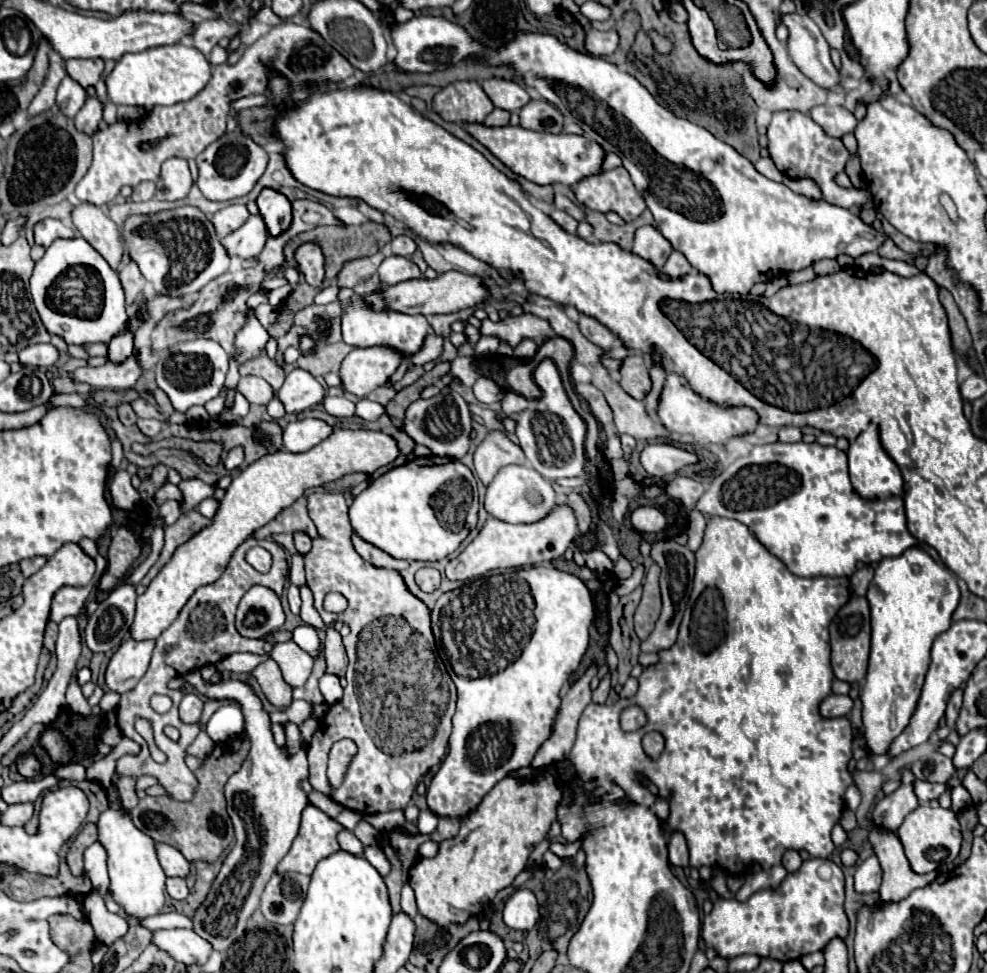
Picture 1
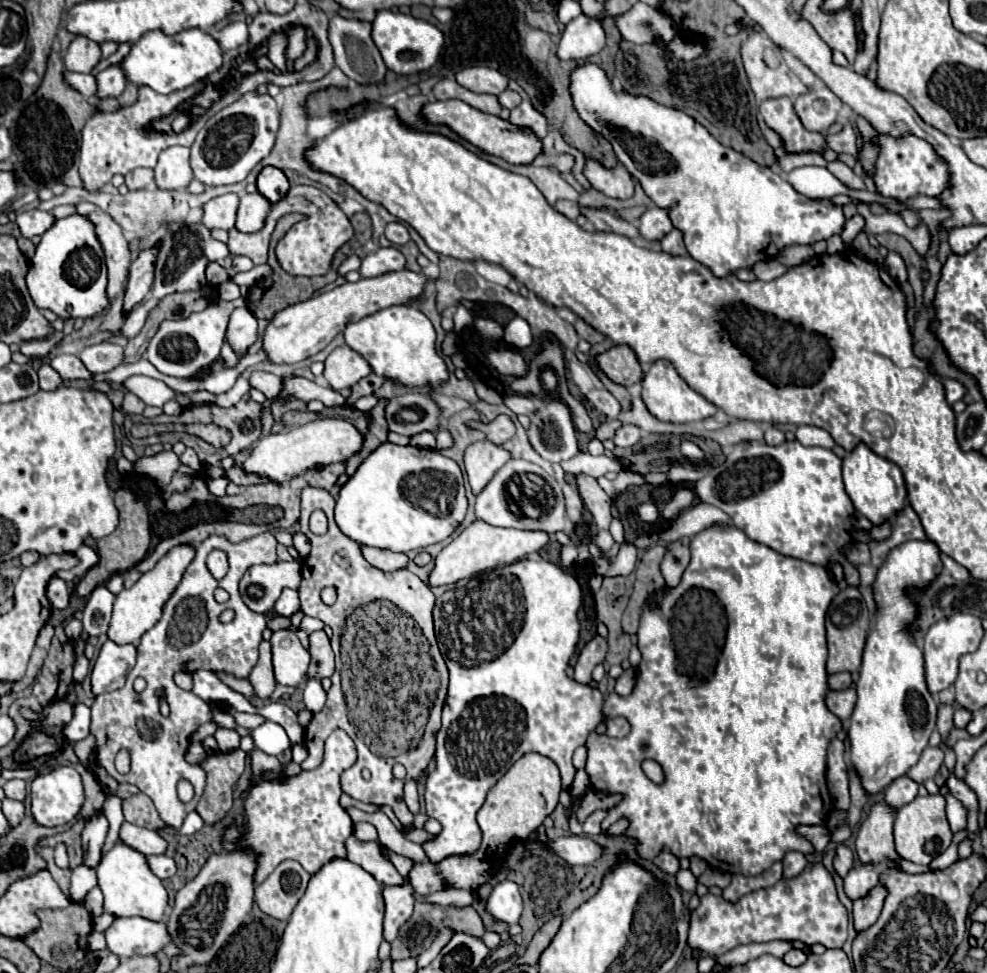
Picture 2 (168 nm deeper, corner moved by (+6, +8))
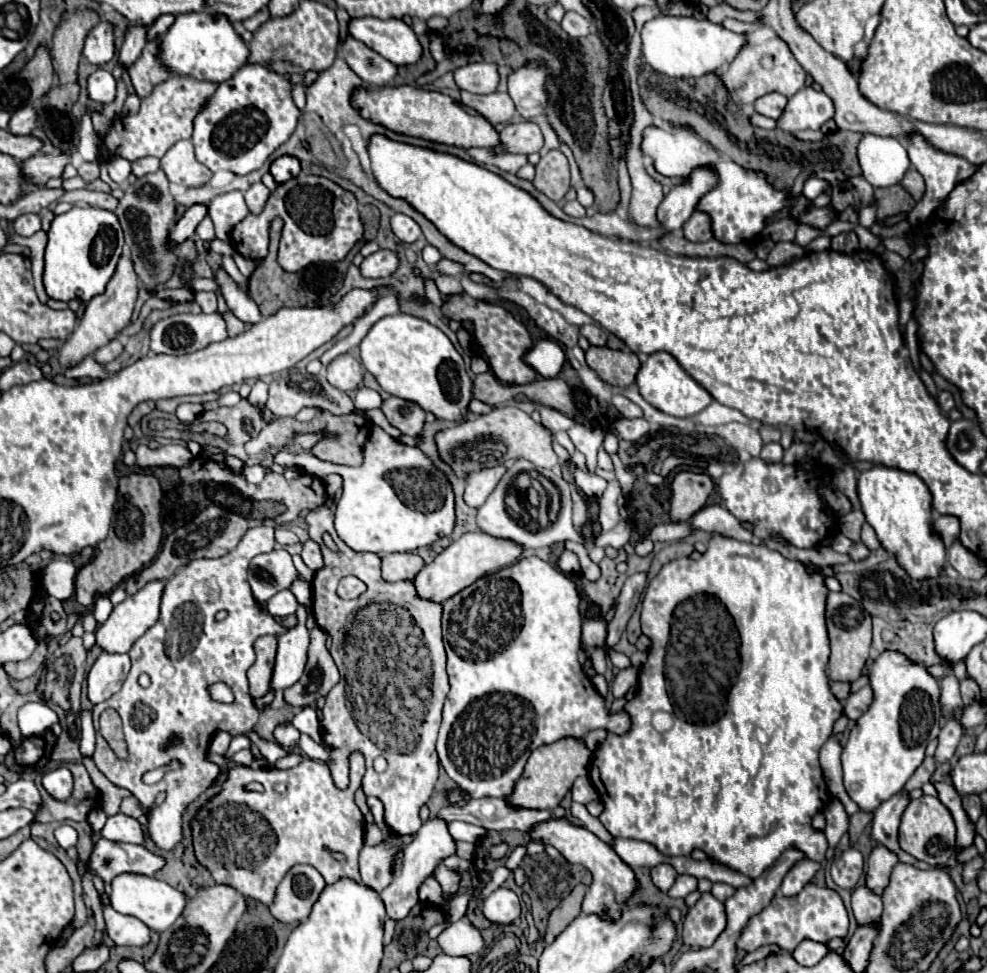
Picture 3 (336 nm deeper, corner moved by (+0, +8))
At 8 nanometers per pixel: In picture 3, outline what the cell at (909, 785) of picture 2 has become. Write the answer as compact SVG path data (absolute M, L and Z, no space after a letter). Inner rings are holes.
M897 793L891 799L887 799L883 805L879 805L873 813L873 823L871 823L871 839L883 847L887 847L889 851L893 851L901 863L913 865L917 869L929 869L925 863L917 861L915 857L911 857L909 853L905 853L899 847L897 841L897 829L899 829L899 819L903 815L903 809L907 807L909 799L905 793Z

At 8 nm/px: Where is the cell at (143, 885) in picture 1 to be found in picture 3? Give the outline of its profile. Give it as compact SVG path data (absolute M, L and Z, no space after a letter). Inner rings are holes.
M125 873L125 875L115 877L115 881L111 883L111 905L115 911L133 915L133 917L141 919L149 929L161 933L161 931L169 929L175 923L175 919L183 913L183 909L187 905L187 897L185 897L185 893L167 885L165 881Z

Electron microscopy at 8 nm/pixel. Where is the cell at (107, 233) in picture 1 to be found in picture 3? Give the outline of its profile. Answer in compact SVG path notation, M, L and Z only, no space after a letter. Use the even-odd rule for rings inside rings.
M127 257L119 259L117 271L111 277L111 281L105 287L105 293L93 297L79 321L79 325L75 327L75 331L67 337L67 341L59 347L59 363L61 367L75 367L79 365L85 357L93 355L99 347L107 345L109 341L113 341L117 337L117 333L129 325L131 321L131 313L133 313L133 305L139 293L139 281L135 277L133 265Z

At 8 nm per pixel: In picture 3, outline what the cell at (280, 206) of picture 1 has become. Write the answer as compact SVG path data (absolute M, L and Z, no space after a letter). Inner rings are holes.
M283 155L271 163L271 175L275 177L277 183L283 183L283 181L289 181L291 177L297 177L299 171L301 171L299 159L293 155Z

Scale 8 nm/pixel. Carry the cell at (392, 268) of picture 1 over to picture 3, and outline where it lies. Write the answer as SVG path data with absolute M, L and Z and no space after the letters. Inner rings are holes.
M379 249L377 253L363 259L359 271L361 271L363 277L379 279L379 277L389 277L391 273L395 273L397 265L399 265L397 253L387 251L387 249Z

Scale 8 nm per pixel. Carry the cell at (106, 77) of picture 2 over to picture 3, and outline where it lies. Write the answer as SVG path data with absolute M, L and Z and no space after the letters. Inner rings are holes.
M131 25L127 35L125 35L125 43L119 51L119 63L127 69L127 65L131 65L131 61L135 61L145 45L145 37L147 37L147 29L149 25Z

